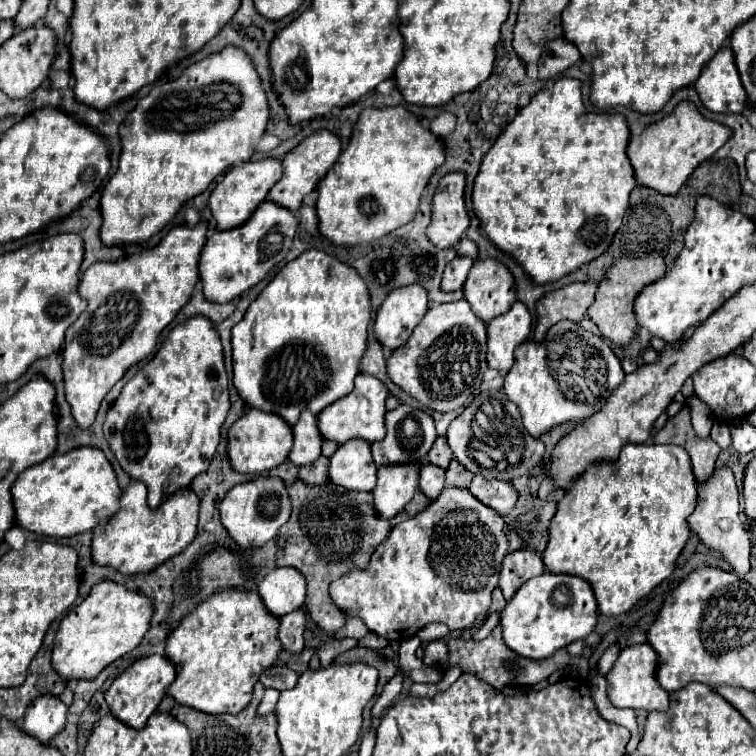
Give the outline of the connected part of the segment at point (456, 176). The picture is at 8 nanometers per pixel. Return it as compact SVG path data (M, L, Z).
M448 173L436 193L432 205L432 221L426 229L428 239L440 247L454 247L470 227L470 215L464 201L466 175L464 173Z

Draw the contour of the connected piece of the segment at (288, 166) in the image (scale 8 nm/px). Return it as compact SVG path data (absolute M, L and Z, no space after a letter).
M326 129L312 133L310 137L306 137L296 149L292 149L282 159L282 163L284 163L284 175L270 189L268 199L284 205L290 211L298 211L298 207L302 205L302 199L318 187L318 183L322 181L322 177L326 175L326 171L330 171L330 167L338 161L340 153L342 153L342 145L340 145L340 137L336 133L326 131Z

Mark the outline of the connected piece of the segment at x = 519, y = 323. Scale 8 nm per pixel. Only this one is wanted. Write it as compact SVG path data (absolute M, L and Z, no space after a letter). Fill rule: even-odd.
M516 301L506 315L498 315L488 323L488 365L508 373L514 363L514 347L528 339L532 317L524 303Z

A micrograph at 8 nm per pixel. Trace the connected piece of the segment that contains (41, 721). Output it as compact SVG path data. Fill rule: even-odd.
M42 695L42 699L36 699L26 709L20 729L46 745L56 733L62 731L66 713L68 707L56 695Z

